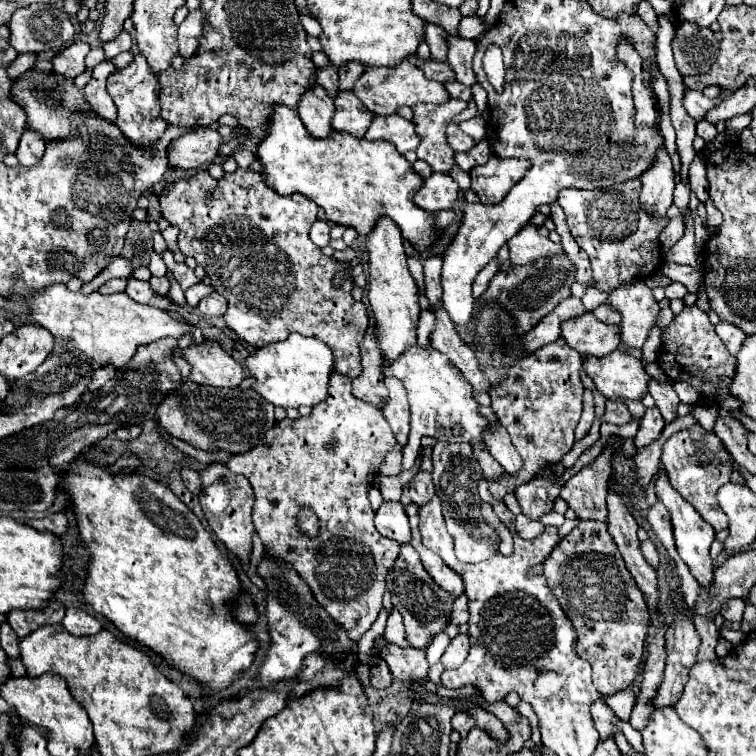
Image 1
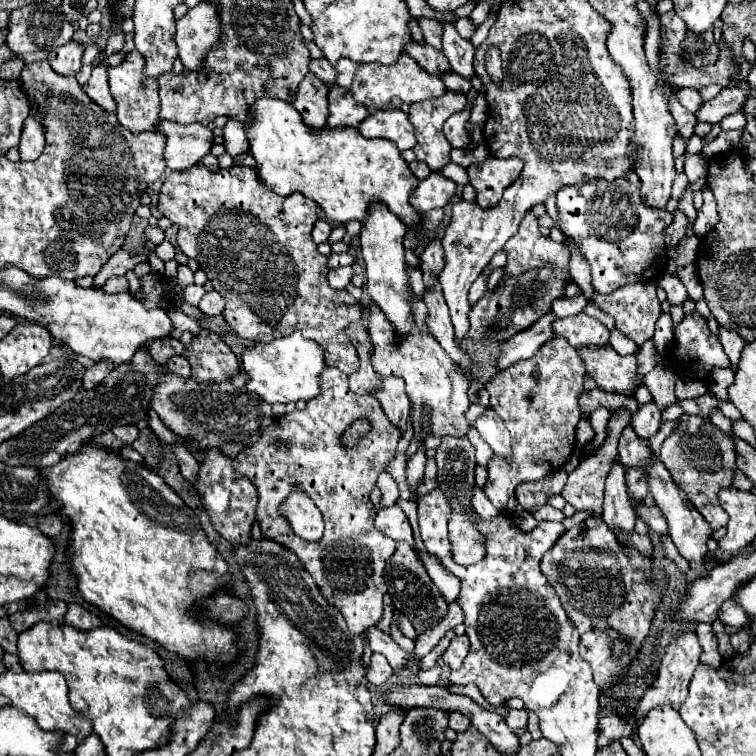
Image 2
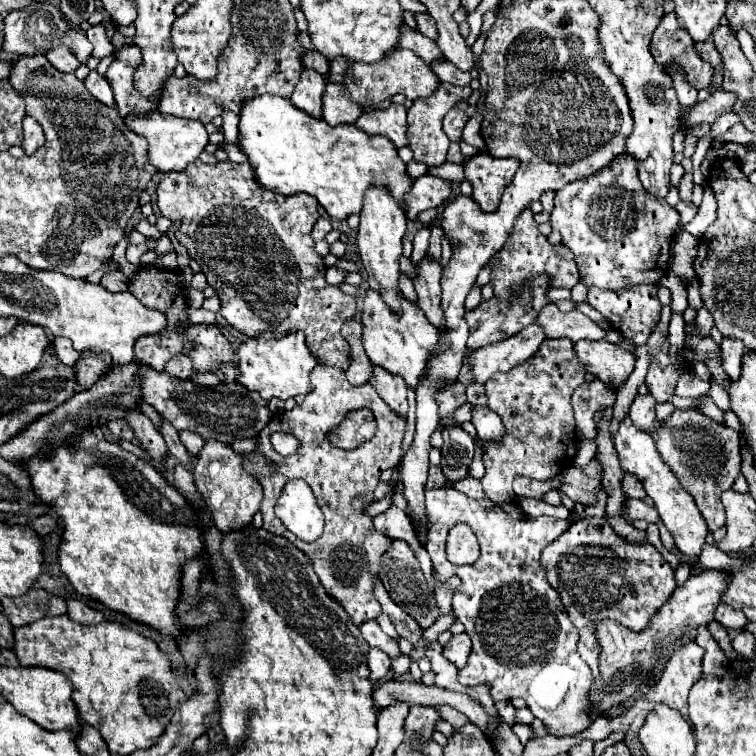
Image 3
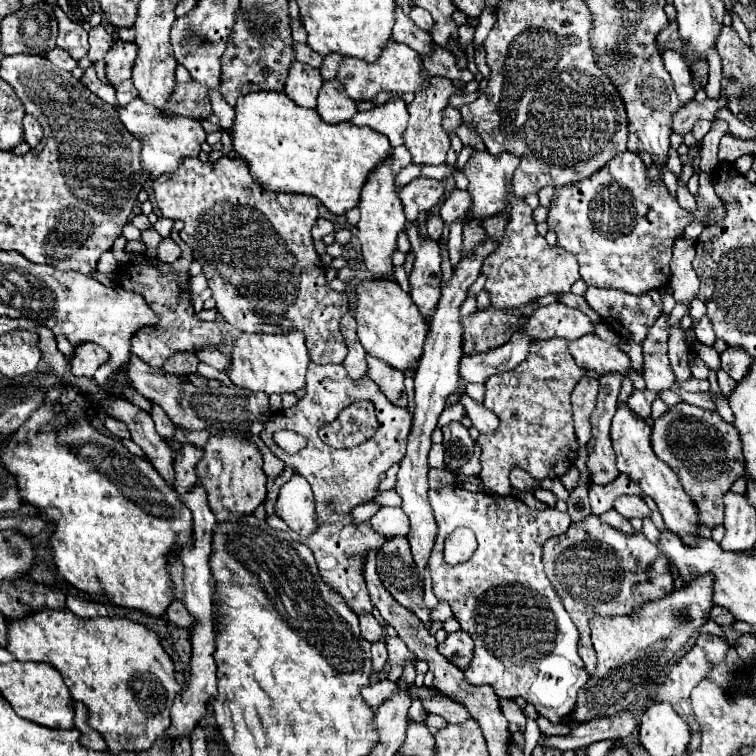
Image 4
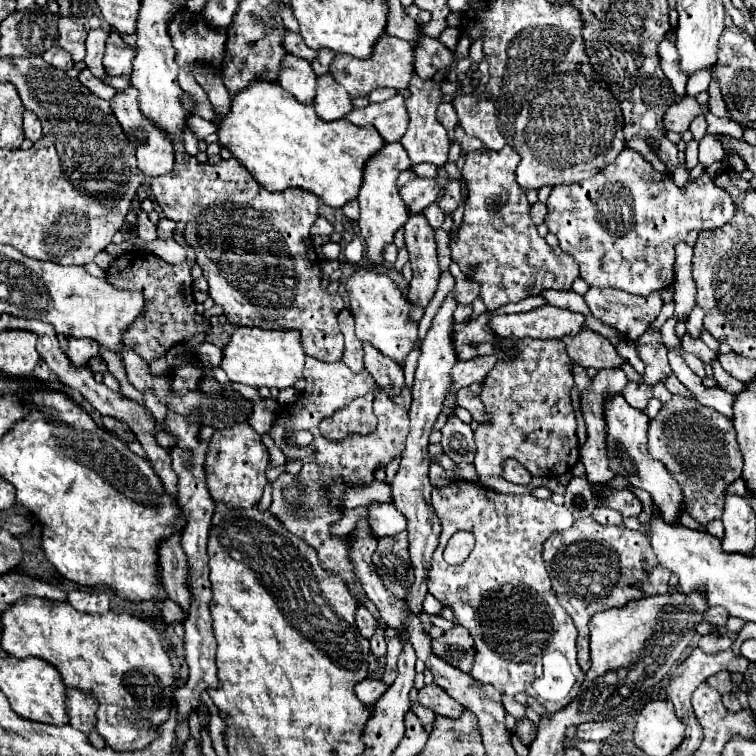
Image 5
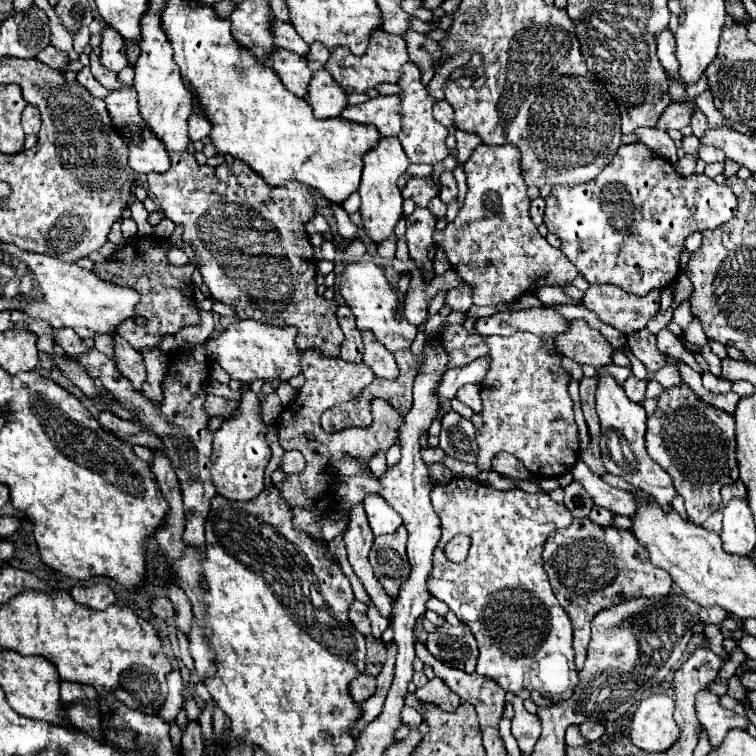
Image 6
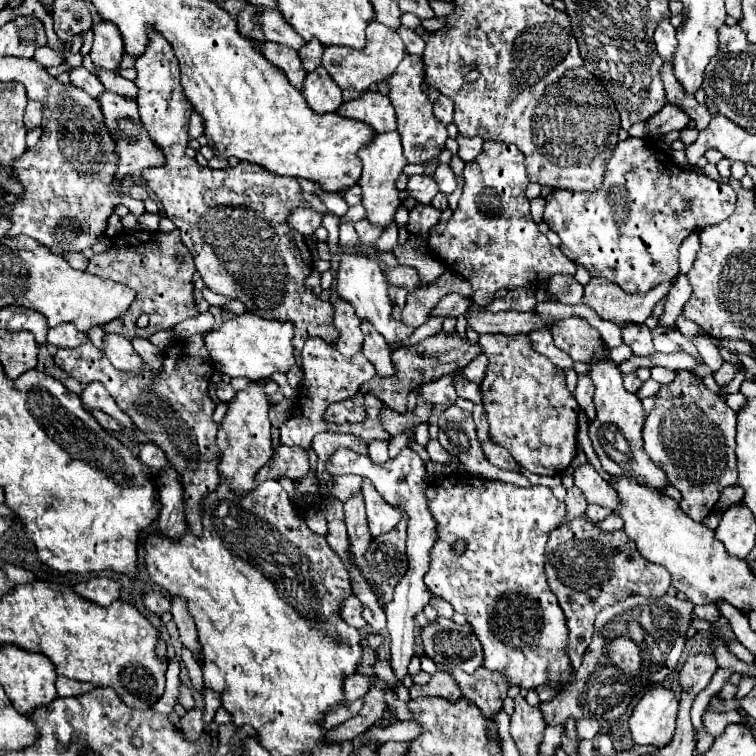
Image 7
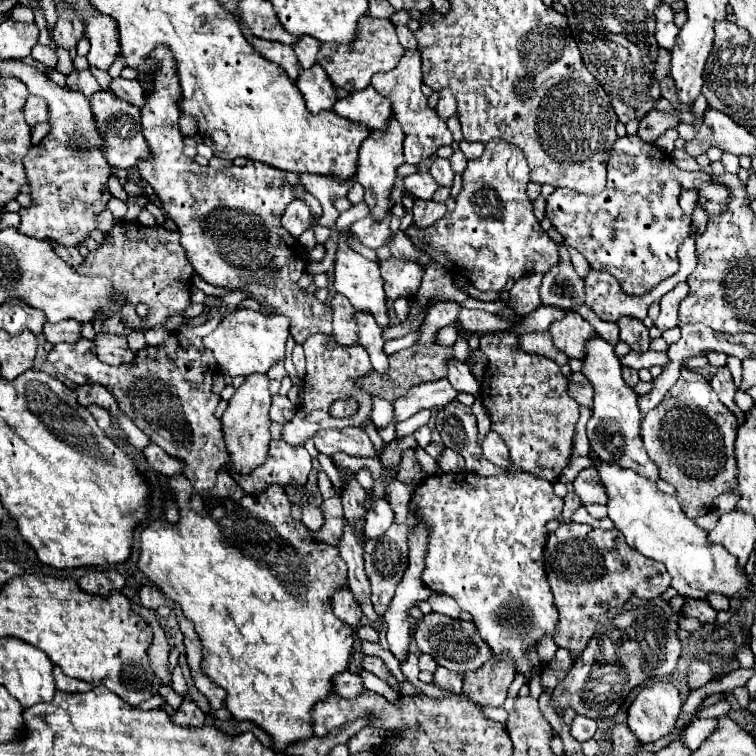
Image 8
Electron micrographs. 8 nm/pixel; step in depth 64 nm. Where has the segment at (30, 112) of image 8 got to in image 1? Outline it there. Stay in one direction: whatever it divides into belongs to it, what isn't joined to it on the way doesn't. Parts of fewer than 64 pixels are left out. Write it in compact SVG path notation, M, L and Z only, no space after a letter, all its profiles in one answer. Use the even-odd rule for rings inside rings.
M26 128L20 138L20 146L16 150L16 158L20 160L22 166L34 166L44 156L44 148L46 148L44 140L40 140L40 136L36 136L36 132Z

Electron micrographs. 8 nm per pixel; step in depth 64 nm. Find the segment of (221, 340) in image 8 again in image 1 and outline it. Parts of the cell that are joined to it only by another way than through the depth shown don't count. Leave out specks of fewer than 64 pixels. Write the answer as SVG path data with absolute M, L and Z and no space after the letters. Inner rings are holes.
M292 334L282 342L256 350L256 354L246 360L246 370L256 378L252 388L280 408L316 406L324 402L328 380L332 372L336 372L332 350L320 338L308 338L302 334Z

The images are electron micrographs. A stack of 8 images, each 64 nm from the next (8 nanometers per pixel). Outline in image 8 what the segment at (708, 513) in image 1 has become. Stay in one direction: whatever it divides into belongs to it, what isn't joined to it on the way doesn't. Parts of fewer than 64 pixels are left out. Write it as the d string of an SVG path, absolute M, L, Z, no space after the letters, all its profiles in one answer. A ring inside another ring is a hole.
M692 370L680 372L678 382L668 392L666 402L656 406L652 412L648 412L642 418L642 440L648 456L652 462L658 464L660 478L672 484L678 494L680 506L684 508L686 516L696 520L698 516L704 516L712 508L712 500L724 492L734 490L736 486L736 458L734 458L734 440L736 440L736 416L732 410L728 410L724 404L720 404L716 392L712 390L710 382Z

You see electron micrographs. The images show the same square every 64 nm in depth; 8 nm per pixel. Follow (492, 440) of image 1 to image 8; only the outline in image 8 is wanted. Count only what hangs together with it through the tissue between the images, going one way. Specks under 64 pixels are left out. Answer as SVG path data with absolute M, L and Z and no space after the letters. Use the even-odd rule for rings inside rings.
M456 362L456 364L448 364L448 376L446 376L454 388L458 392L466 392L466 394L472 394L474 398L480 394L480 382L472 376L470 368L462 362Z

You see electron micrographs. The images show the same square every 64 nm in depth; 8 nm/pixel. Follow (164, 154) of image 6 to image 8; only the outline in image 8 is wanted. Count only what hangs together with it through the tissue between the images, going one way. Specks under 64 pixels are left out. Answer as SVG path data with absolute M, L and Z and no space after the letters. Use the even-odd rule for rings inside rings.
M102 90L96 92L92 98L92 112L96 112L96 126L100 128L104 140L106 140L106 148L104 148L104 156L108 156L108 162L114 168L136 168L138 160L148 160L150 158L150 148L146 138L142 136L142 128L140 128L140 110L124 100L120 100L116 94Z

